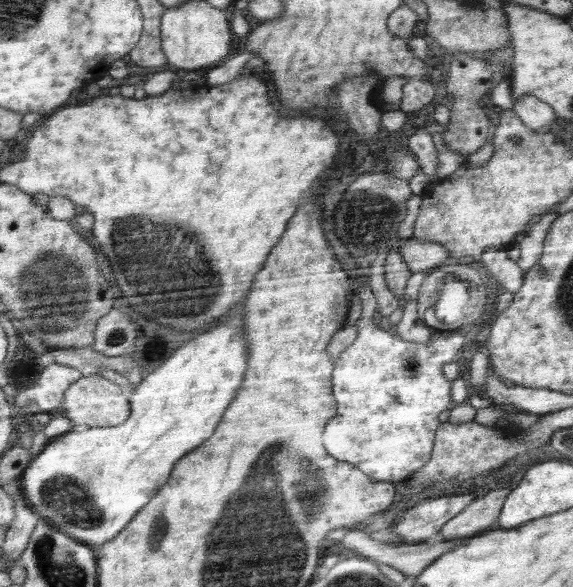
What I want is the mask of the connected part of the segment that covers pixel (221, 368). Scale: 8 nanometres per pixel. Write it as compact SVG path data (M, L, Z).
M227 321L217 322L208 329L184 343L161 367L142 378L135 388L131 417L122 425L61 435L37 455L20 481L31 506L42 518L49 519L75 539L98 548L113 540L131 517L138 515L137 511L142 511L149 499L154 499L181 456L209 440L243 383L250 344L245 331L241 333L243 327L233 327Z

